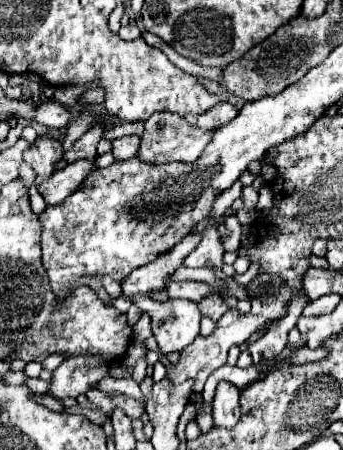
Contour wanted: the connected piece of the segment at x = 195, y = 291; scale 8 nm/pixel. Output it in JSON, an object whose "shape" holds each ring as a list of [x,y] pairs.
{"shape":[[[169,281],[165,287],[169,299],[193,299],[193,301],[201,301],[209,291],[217,291],[215,287],[209,287],[205,283],[199,281]]]}

